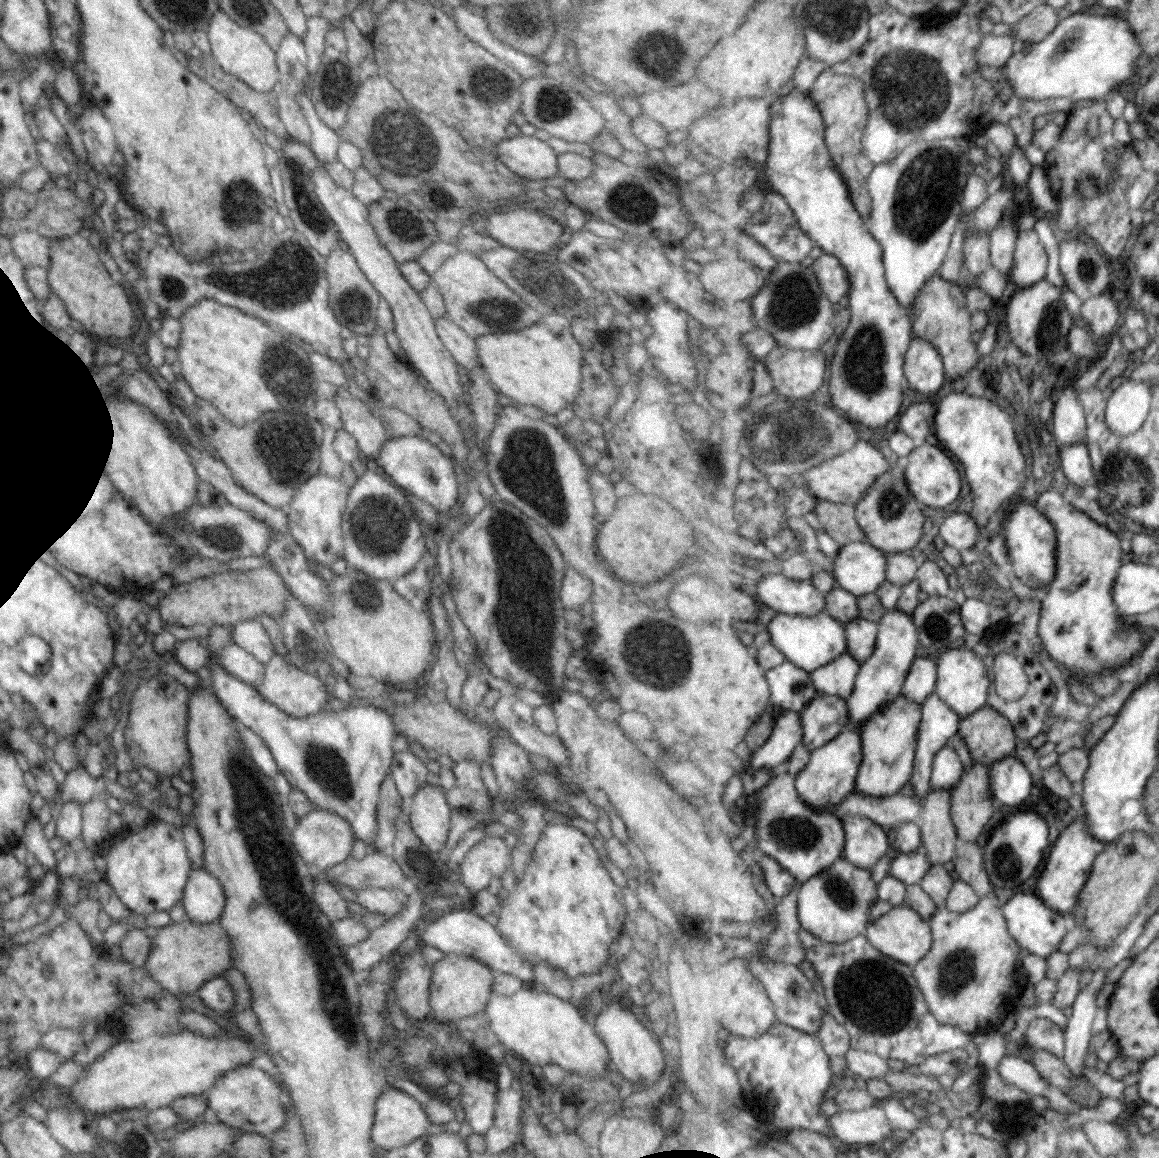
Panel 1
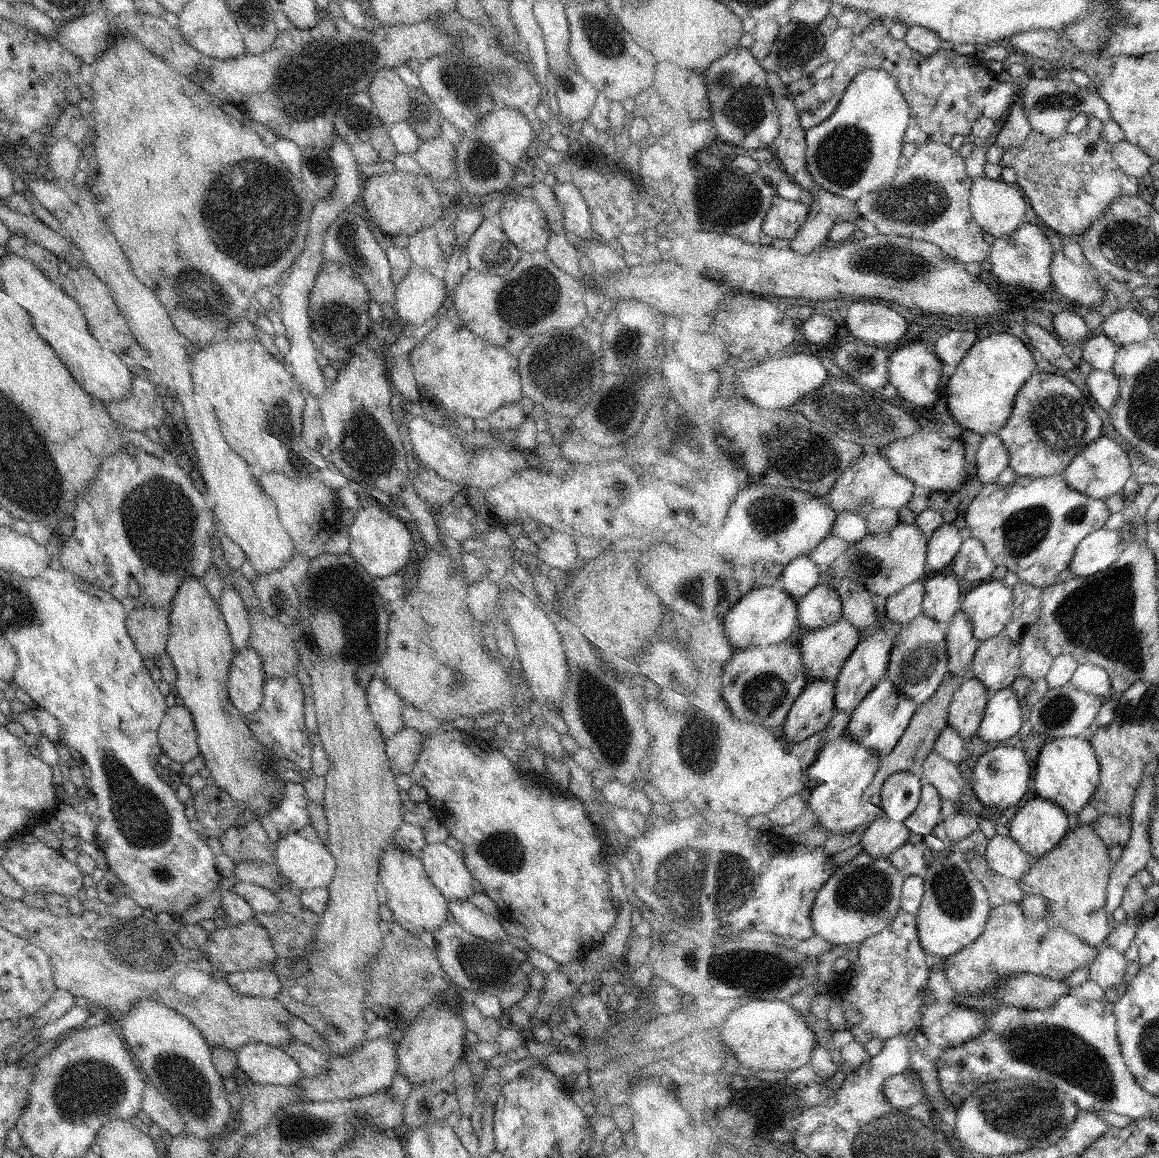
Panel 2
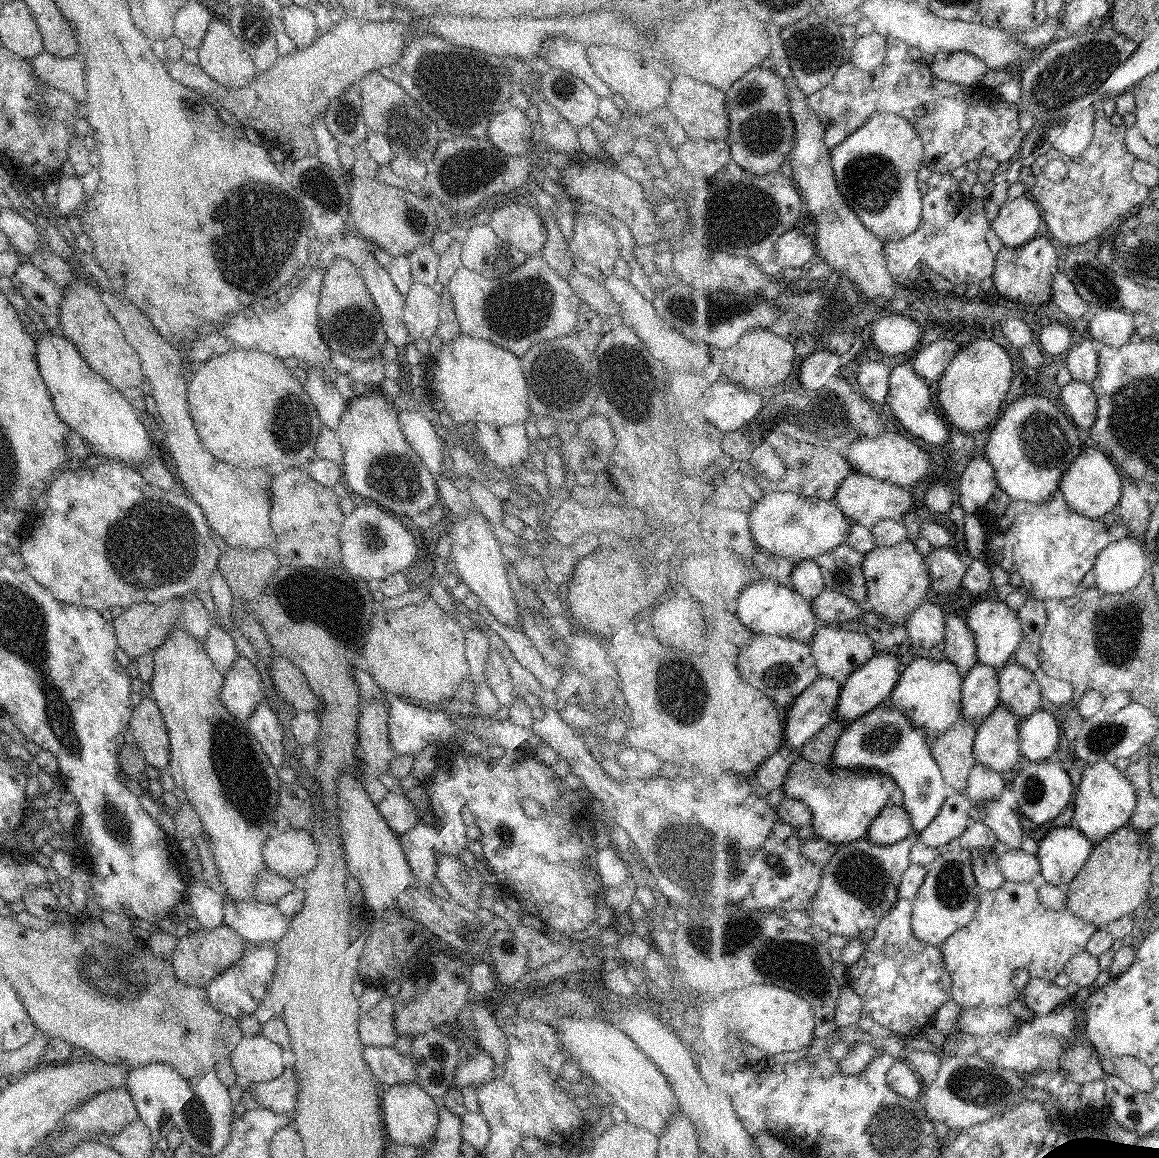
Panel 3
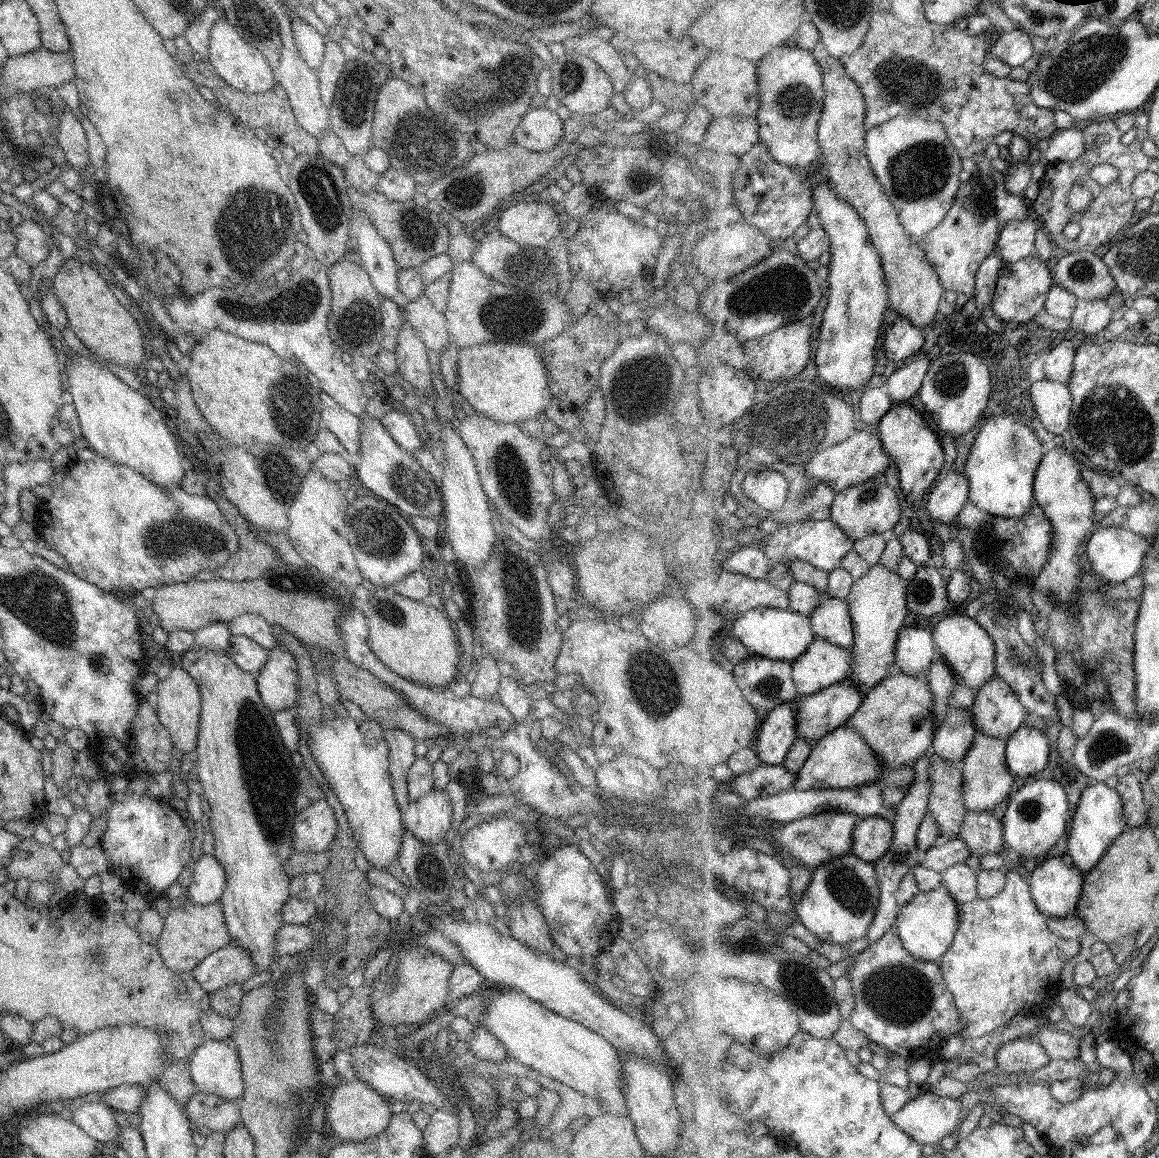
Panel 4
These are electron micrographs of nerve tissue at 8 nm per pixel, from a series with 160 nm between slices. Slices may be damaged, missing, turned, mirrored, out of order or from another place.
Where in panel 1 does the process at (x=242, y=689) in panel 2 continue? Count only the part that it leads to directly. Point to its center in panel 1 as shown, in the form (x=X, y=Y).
(x=297, y=693)

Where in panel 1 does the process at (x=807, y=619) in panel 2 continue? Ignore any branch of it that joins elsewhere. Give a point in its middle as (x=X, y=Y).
(x=862, y=634)

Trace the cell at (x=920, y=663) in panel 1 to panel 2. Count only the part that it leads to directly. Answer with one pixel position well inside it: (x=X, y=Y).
(x=906, y=605)

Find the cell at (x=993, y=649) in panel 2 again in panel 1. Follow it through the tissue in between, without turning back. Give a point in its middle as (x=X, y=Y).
(x=990, y=736)

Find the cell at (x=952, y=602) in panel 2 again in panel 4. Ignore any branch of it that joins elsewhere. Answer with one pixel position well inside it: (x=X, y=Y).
(x=941, y=677)

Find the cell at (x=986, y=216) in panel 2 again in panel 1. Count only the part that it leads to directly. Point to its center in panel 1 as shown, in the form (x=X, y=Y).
(x=1031, y=264)

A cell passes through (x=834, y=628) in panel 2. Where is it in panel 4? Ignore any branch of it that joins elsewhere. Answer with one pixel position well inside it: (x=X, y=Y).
(x=824, y=664)

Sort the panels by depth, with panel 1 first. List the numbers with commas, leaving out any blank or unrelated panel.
1, 4, 3, 2

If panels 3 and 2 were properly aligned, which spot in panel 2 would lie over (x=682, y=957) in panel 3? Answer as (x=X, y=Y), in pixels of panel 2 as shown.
(x=669, y=978)

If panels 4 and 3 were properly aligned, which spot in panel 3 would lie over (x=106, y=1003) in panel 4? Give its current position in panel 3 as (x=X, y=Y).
(x=116, y=1015)

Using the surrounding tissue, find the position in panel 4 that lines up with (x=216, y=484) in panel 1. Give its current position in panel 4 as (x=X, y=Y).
(x=213, y=494)

